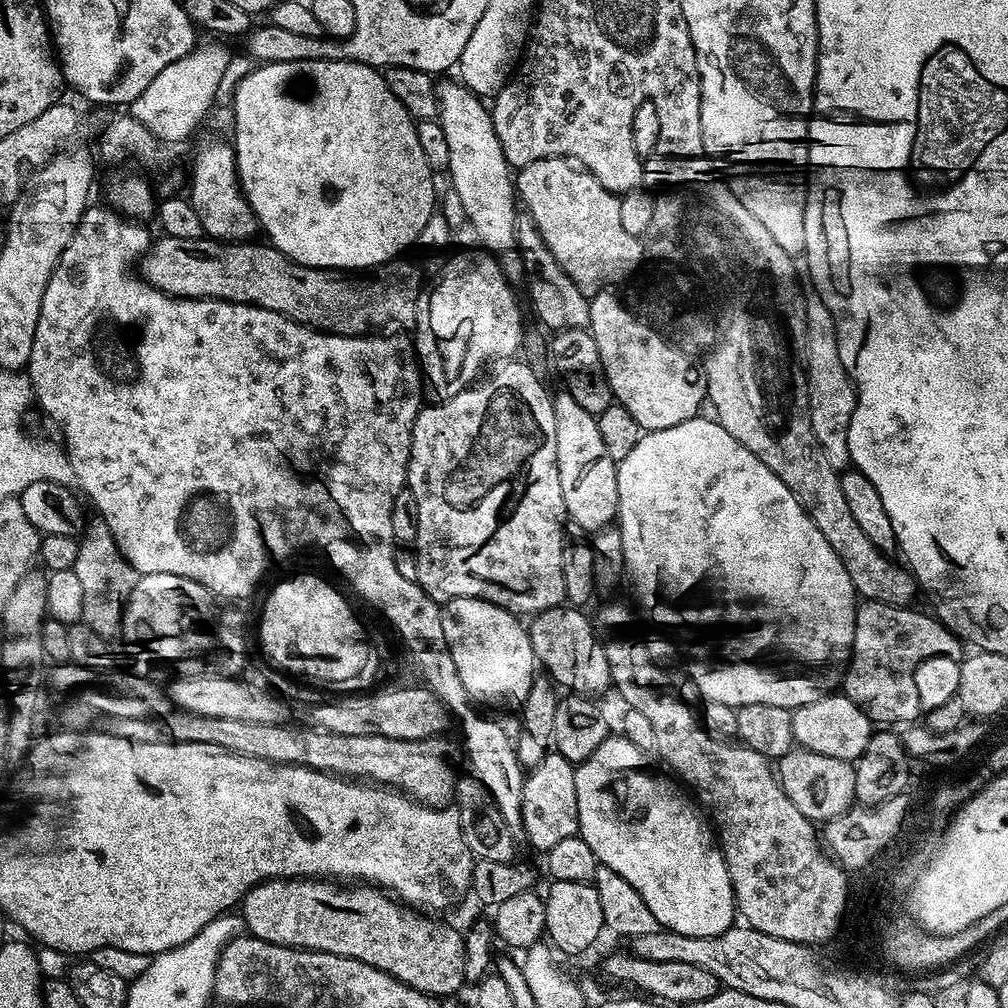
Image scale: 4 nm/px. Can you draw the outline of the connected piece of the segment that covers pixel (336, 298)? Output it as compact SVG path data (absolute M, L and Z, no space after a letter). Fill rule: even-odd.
M161 235L160 240L153 239L150 247L138 261L139 275L151 285L152 288L162 290L167 296L175 296L186 300L233 300L236 304L253 304L266 310L281 312L283 316L289 316L299 324L307 324L309 328L318 328L325 332L336 332L339 336L359 336L371 333L379 324L388 324L393 320L396 324L411 325L416 319L416 304L420 301L422 283L420 284L420 272L412 264L407 264L404 258L397 258L389 263L382 264L378 268L357 274L352 270L337 270L334 268L311 268L305 264L295 264L289 256L283 256L277 248L272 247L271 243L256 244L257 242L217 242L211 238L170 238Z

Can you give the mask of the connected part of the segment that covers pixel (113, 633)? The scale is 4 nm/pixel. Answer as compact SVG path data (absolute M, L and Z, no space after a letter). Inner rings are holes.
M102 522L95 523L89 523L79 537L74 567L78 574L78 582L82 585L82 620L98 634L102 634L102 638L116 642L122 636L124 605L127 604L128 596L136 585L138 573L118 550L107 526Z

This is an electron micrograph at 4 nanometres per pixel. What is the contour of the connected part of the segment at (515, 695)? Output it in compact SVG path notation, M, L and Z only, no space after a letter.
M458 598L443 605L442 630L446 630L446 642L450 646L450 654L454 654L454 666L458 666L462 686L466 686L473 701L481 700L484 704L497 704L500 708L508 708L511 704L523 704L526 694L530 694L532 678L538 672L538 661L530 646L527 627L516 620L519 619L513 613L485 600Z

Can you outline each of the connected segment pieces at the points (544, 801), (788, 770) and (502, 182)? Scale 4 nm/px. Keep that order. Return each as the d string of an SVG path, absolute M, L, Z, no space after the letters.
M551 750L546 753L537 765L525 775L524 789L522 790L522 829L523 835L528 835L528 840L534 847L546 850L557 842L563 842L565 838L577 835L580 831L578 822L578 790L574 786L574 764L568 761L559 752Z
M793 746L784 756L775 761L774 771L782 790L786 790L786 798L806 814L814 822L827 822L841 816L847 808L857 803L854 790L853 761L842 758L830 758L826 754L814 754L814 750L806 750Z
M459 79L443 80L436 86L440 107L438 119L450 149L450 162L446 172L447 175L452 175L456 200L480 239L479 247L499 259L500 269L508 275L509 280L523 281L526 276L524 260L516 246L518 197L514 172L502 154L489 105L476 93L464 87Z

